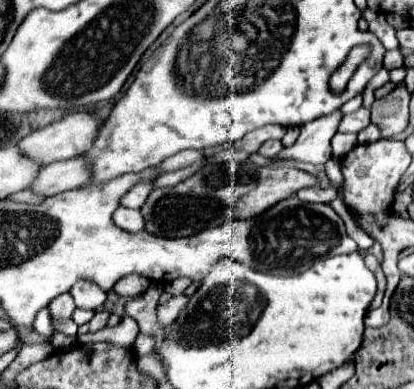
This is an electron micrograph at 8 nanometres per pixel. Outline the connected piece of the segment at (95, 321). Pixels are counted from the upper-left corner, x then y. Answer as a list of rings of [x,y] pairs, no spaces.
[[[97,311],[95,313],[95,317],[89,321],[89,323],[85,323],[85,325],[79,325],[79,335],[85,335],[85,333],[95,333],[95,331],[99,331],[99,329],[103,329],[105,325],[107,325],[107,319],[109,319],[109,313],[107,311]]]

